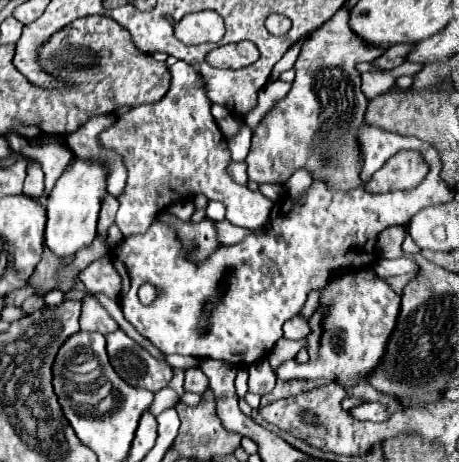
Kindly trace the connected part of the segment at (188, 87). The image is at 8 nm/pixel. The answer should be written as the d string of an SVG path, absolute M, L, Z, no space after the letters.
M182 60L170 66L170 74L170 90L160 102L146 104L144 108L134 106L98 136L100 146L118 152L128 170L124 192L118 196L120 208L115 224L125 238L148 232L164 208L180 202L182 188L182 202L204 194L208 200L218 200L228 208L232 224L260 228L274 204L260 192L250 192L230 178L228 164L232 156L224 134L210 114L212 104L206 100L202 78Z

